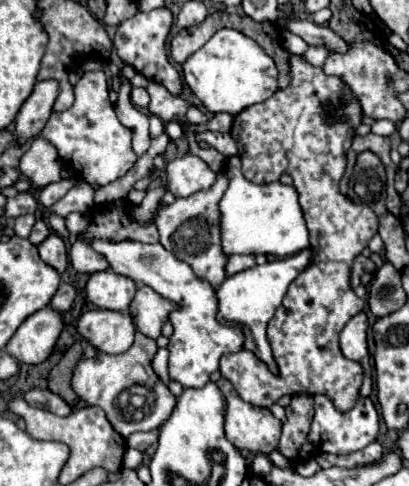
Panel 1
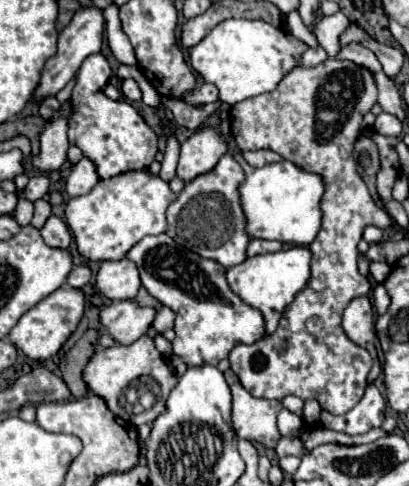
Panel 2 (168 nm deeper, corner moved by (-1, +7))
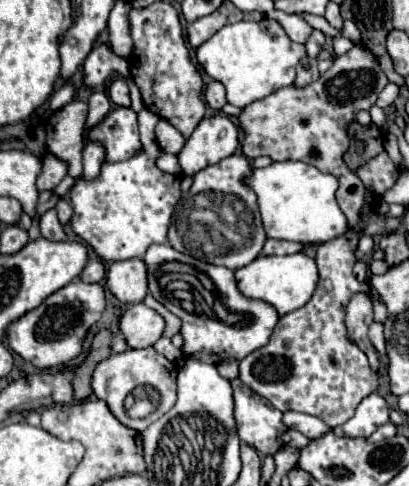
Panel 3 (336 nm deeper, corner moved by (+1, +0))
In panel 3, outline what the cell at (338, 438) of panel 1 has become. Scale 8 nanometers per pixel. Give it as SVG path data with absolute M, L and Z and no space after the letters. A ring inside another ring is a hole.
M370 394L366 396L360 406L356 408L356 414L336 426L332 432L336 436L348 436L348 438L368 438L378 426L388 422L388 406L380 394Z

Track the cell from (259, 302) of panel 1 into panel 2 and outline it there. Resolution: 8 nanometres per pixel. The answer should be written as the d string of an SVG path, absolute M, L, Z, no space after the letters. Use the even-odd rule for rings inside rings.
M288 247L278 253L266 253L248 257L244 263L234 265L226 271L228 283L236 295L242 297L244 303L260 309L266 319L266 333L274 333L284 309L294 301L296 293L304 289L310 279L310 259L312 253L308 247Z

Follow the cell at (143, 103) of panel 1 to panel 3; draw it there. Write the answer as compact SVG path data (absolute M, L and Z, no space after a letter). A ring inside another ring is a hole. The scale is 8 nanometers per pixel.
M116 80L112 86L110 86L110 90L108 90L108 96L110 96L110 100L116 104L116 106L130 106L130 92L128 92L128 84L126 84L126 80Z

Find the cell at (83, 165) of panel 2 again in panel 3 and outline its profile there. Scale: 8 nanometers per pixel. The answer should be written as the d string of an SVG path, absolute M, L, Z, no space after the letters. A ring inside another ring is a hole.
M88 142L84 146L84 172L82 172L82 178L84 180L94 180L104 164L104 152L102 152L102 146L94 144L94 142Z

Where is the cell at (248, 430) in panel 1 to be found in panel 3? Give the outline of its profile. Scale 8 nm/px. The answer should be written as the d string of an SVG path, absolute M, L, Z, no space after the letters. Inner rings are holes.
M236 378L234 388L234 418L236 430L242 442L264 454L276 454L282 444L282 432L286 430L282 422L282 412L276 410L266 398L248 392L244 384Z

